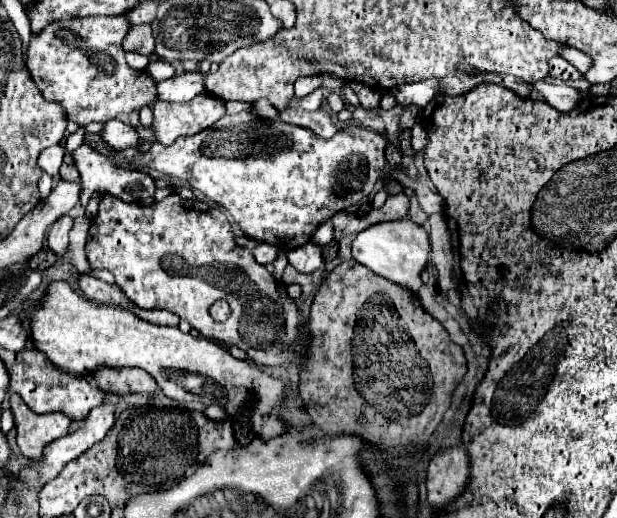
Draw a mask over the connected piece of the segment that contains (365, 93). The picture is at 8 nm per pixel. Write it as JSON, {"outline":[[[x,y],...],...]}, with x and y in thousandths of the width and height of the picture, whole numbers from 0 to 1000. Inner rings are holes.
{"outline":[[[579,162],[579,185],[582,185],[582,201],[585,201],[588,212],[595,212],[595,216],[611,216],[614,212],[618,178],[608,174],[605,166]]]}

